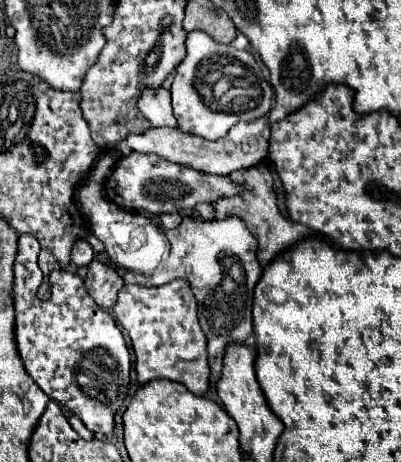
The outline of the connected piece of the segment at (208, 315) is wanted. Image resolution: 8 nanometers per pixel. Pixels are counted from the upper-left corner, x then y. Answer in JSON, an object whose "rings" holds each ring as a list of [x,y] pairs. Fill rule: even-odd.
{"rings":[[[185,217],[179,227],[165,231],[165,235],[171,243],[171,255],[165,267],[149,277],[127,271],[125,283],[151,287],[169,283],[171,279],[189,281],[199,305],[199,323],[209,341],[209,367],[213,375],[219,375],[225,347],[229,343],[243,343],[251,335],[253,287],[263,273],[261,265],[257,263],[257,239],[253,239],[245,223],[237,217],[223,221]]]}

